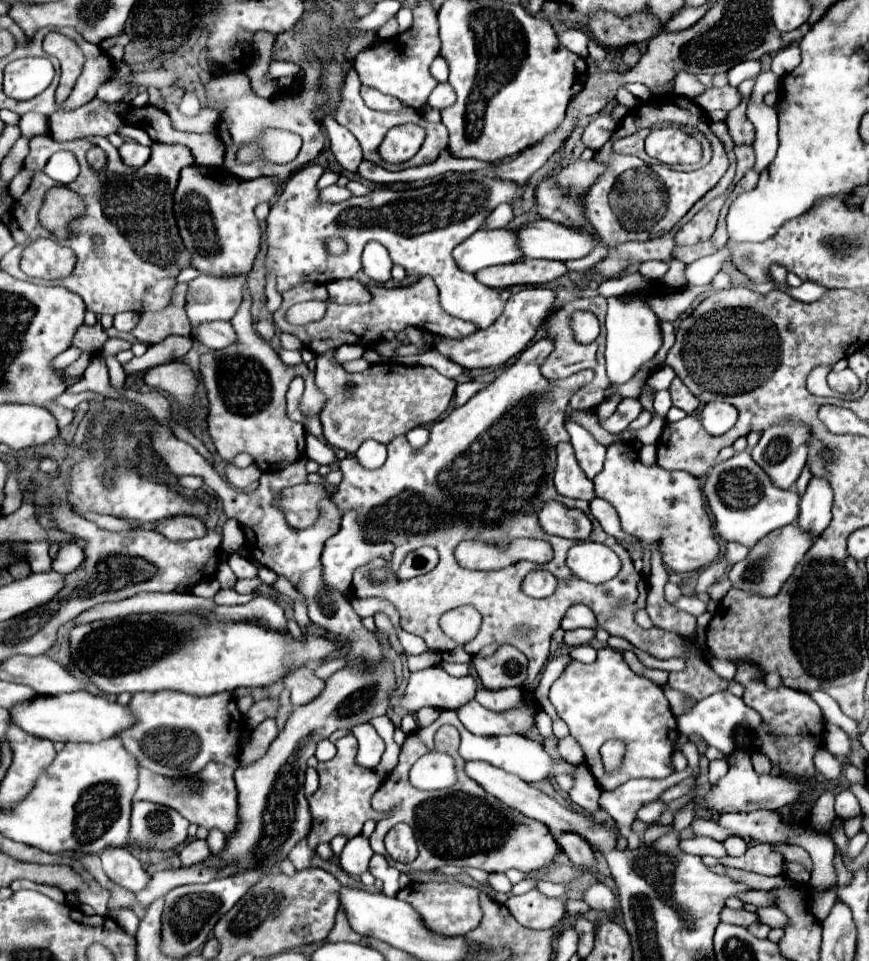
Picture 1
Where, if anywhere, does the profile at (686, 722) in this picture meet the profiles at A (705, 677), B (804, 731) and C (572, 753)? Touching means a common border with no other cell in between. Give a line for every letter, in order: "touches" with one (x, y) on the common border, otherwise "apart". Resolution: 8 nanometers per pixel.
A: touches (712, 694)
B: touches (756, 711)
C: apart

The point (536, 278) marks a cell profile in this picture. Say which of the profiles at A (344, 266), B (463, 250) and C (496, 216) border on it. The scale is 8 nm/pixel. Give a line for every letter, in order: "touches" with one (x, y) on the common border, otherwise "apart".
A: touches (484, 284)
B: touches (498, 264)
C: apart

